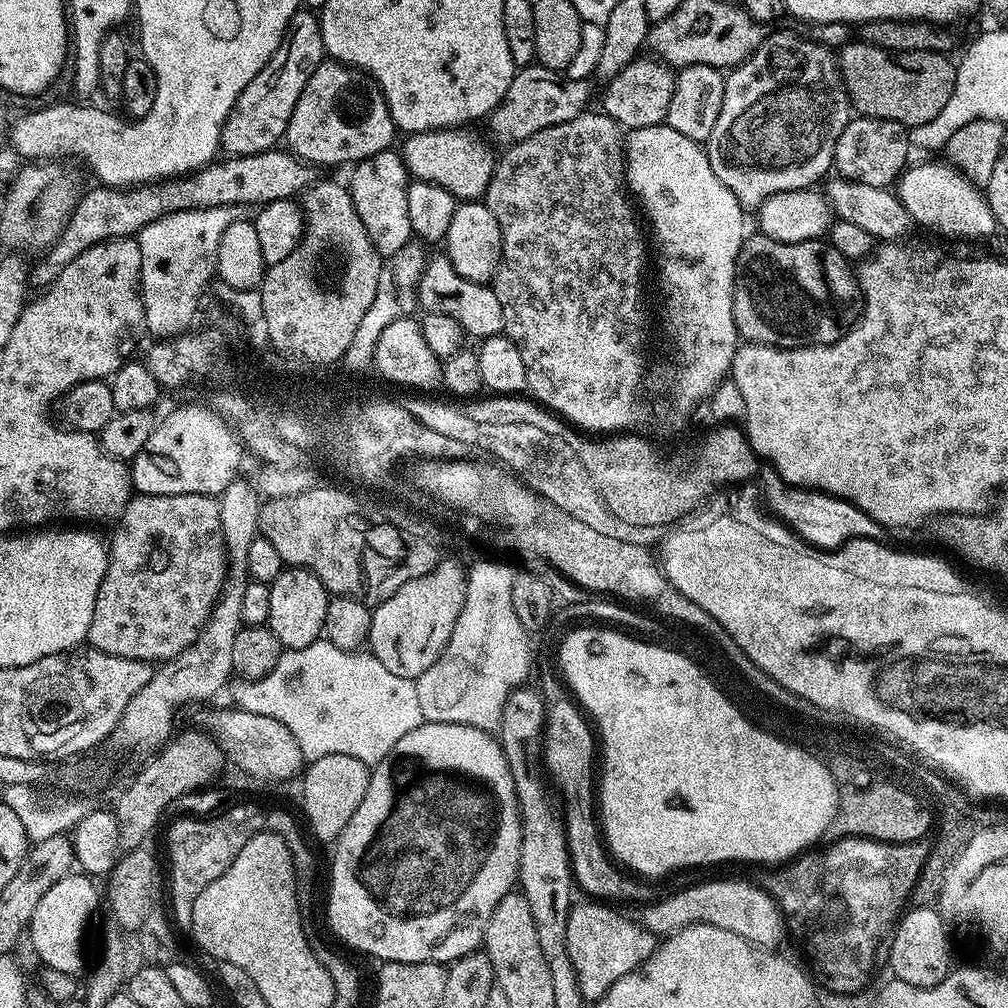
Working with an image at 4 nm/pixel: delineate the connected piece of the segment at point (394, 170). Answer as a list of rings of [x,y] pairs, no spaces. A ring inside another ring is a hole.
[[[396,150],[379,152],[359,161],[351,172],[352,177],[346,180],[346,187],[352,195],[354,210],[358,210],[358,216],[362,218],[372,244],[380,251],[381,257],[398,254],[402,246],[411,244],[414,240],[410,213],[406,206],[410,173],[404,166],[403,155]]]

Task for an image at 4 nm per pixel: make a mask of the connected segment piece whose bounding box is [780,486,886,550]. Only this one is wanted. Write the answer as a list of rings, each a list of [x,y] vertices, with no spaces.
[[[803,487],[804,496],[792,496],[792,500],[784,500],[780,504],[780,512],[784,512],[784,523],[804,542],[814,541],[817,548],[835,550],[848,540],[883,541],[886,535],[884,525],[874,522],[874,518],[858,510],[848,500],[840,500],[826,492]]]

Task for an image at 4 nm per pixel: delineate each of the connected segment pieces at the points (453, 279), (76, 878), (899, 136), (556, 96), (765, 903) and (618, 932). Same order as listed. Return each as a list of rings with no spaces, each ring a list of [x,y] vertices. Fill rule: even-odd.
[[[447,255],[432,256],[424,277],[420,280],[418,304],[424,312],[437,312],[450,314],[454,322],[464,327],[469,337],[483,338],[485,336],[498,336],[503,333],[504,319],[502,318],[502,305],[498,303],[498,294],[488,284],[470,282],[470,278],[462,278],[458,270],[448,260]]]
[[[69,874],[63,876],[46,894],[42,894],[42,902],[32,915],[30,925],[30,936],[32,932],[32,948],[36,951],[36,956],[41,961],[43,967],[53,968],[54,970],[66,970],[66,974],[76,976],[80,968],[80,947],[84,944],[84,927],[88,924],[88,919],[92,916],[92,911],[96,908],[96,888],[92,885],[93,877],[88,874]]]
[[[857,115],[849,120],[846,130],[842,130],[838,138],[834,168],[845,180],[888,188],[899,181],[901,172],[909,163],[908,152],[908,129],[903,124]]]
[[[531,64],[517,71],[510,82],[510,90],[486,117],[488,132],[503,146],[517,144],[538,130],[558,125],[581,115],[588,107],[592,94],[591,79],[569,79],[567,75],[550,71],[539,64]]]
[[[708,880],[705,884],[692,884],[689,888],[684,888],[681,892],[658,901],[657,904],[651,904],[647,905],[649,908],[644,912],[642,924],[651,935],[653,932],[654,935],[660,936],[659,938],[667,938],[673,932],[689,928],[692,924],[713,924],[722,930],[730,930],[730,934],[738,934],[743,940],[749,940],[760,948],[772,950],[777,947],[776,943],[786,936],[786,921],[776,901],[764,891],[759,883],[747,884],[744,880]]]
[[[588,902],[592,904],[577,903],[568,915],[568,953],[572,958],[572,965],[576,970],[576,977],[580,983],[580,992],[585,1001],[595,1002],[600,1000],[615,986],[623,976],[636,971],[645,959],[646,951],[640,945],[640,939],[646,936],[645,929],[639,923],[627,920],[620,912],[615,912],[615,907],[604,902]]]

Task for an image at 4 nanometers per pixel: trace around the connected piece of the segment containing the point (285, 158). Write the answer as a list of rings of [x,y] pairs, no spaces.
[[[269,150],[255,152],[253,156],[224,159],[228,160],[217,159],[183,178],[134,186],[129,190],[96,186],[93,192],[85,191],[55,244],[41,255],[44,257],[32,269],[27,269],[27,283],[31,287],[33,284],[36,290],[47,288],[56,281],[61,270],[74,262],[74,258],[78,258],[78,254],[85,252],[91,244],[100,244],[103,240],[115,238],[135,237],[144,227],[168,212],[222,205],[263,206],[275,200],[299,197],[310,184],[309,165],[303,160],[297,160],[287,150]]]

